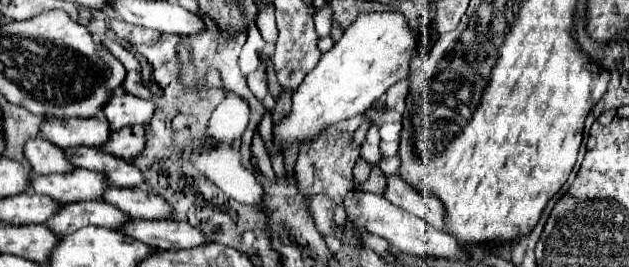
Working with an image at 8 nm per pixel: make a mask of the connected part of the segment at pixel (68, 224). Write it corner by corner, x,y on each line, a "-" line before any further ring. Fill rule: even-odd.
78,201
74,205
62,205
58,213
54,213
54,217
50,217
44,225
58,237
64,237
86,225
120,229
128,219
130,217
120,209
104,201

